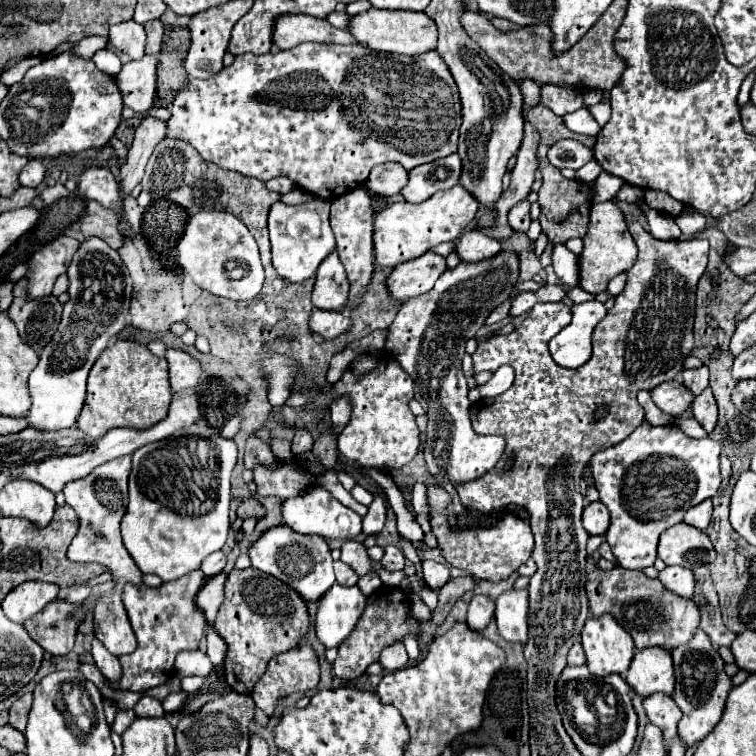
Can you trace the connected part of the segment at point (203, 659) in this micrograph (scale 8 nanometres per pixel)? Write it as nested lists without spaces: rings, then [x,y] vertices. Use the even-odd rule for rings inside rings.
[[[182,651],[182,653],[176,657],[176,663],[174,663],[174,673],[176,673],[180,679],[182,679],[182,677],[190,677],[190,675],[208,677],[212,669],[214,669],[214,667],[212,667],[208,655],[202,653],[202,651]]]

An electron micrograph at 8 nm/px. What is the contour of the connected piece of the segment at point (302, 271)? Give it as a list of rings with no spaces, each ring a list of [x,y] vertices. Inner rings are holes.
[[[314,199],[310,203],[294,205],[294,207],[276,201],[270,207],[268,231],[272,243],[272,267],[282,279],[300,283],[314,277],[320,263],[332,251],[336,251],[336,239],[328,221],[328,213],[330,213],[330,201],[322,201],[322,199]]]

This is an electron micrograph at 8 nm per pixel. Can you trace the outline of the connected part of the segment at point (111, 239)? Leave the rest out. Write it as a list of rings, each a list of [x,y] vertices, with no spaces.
[[[89,200],[86,215],[82,217],[82,233],[86,239],[90,237],[100,237],[104,239],[112,249],[120,249],[124,245],[124,233],[118,227],[120,223],[120,213],[114,209],[106,209],[100,203]]]

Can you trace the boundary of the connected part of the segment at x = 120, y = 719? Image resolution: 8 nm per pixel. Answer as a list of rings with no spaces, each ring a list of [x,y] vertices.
[[[120,711],[120,713],[116,713],[116,719],[114,719],[114,723],[112,723],[112,729],[114,729],[118,735],[122,735],[122,733],[132,725],[134,719],[136,719],[134,711]]]

